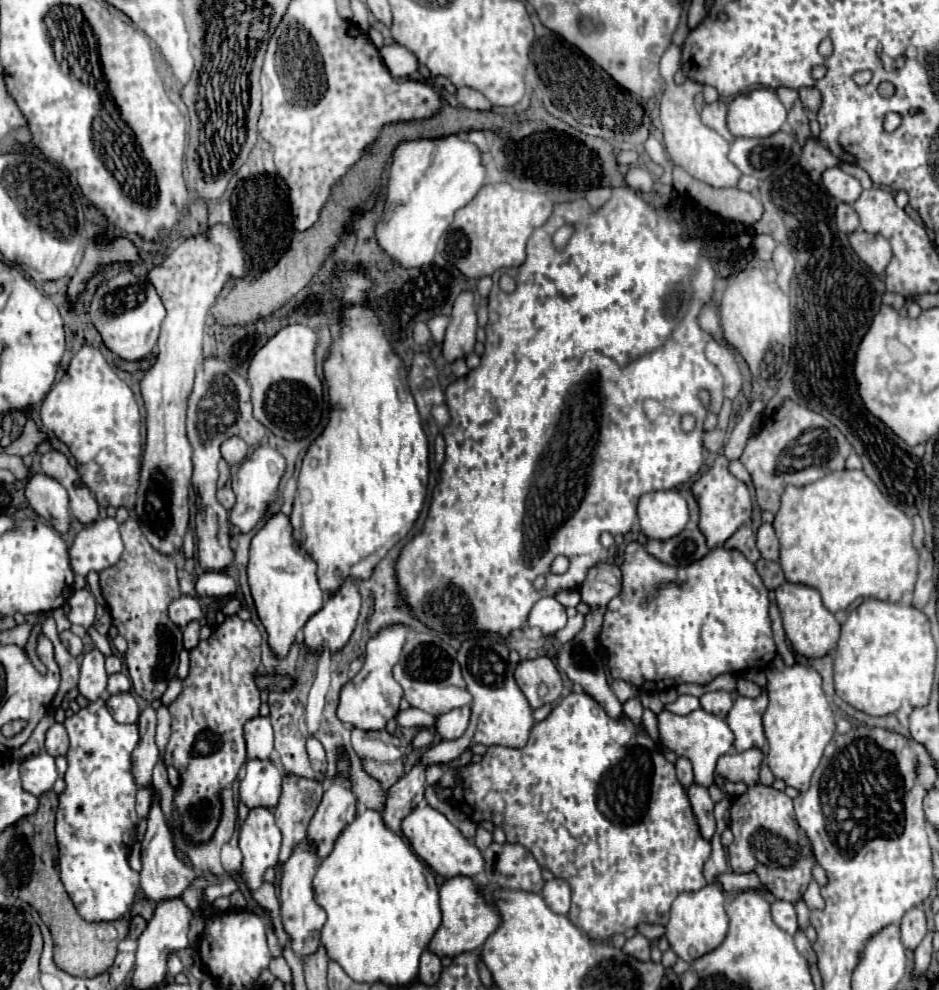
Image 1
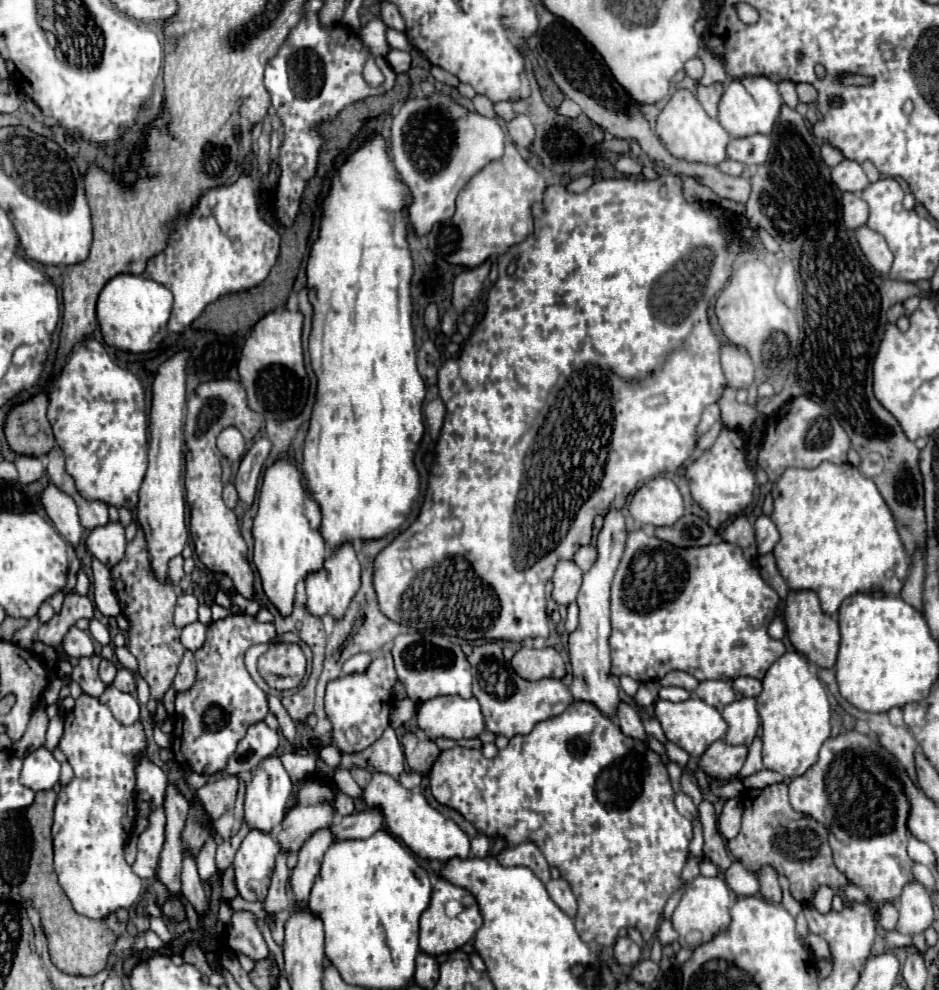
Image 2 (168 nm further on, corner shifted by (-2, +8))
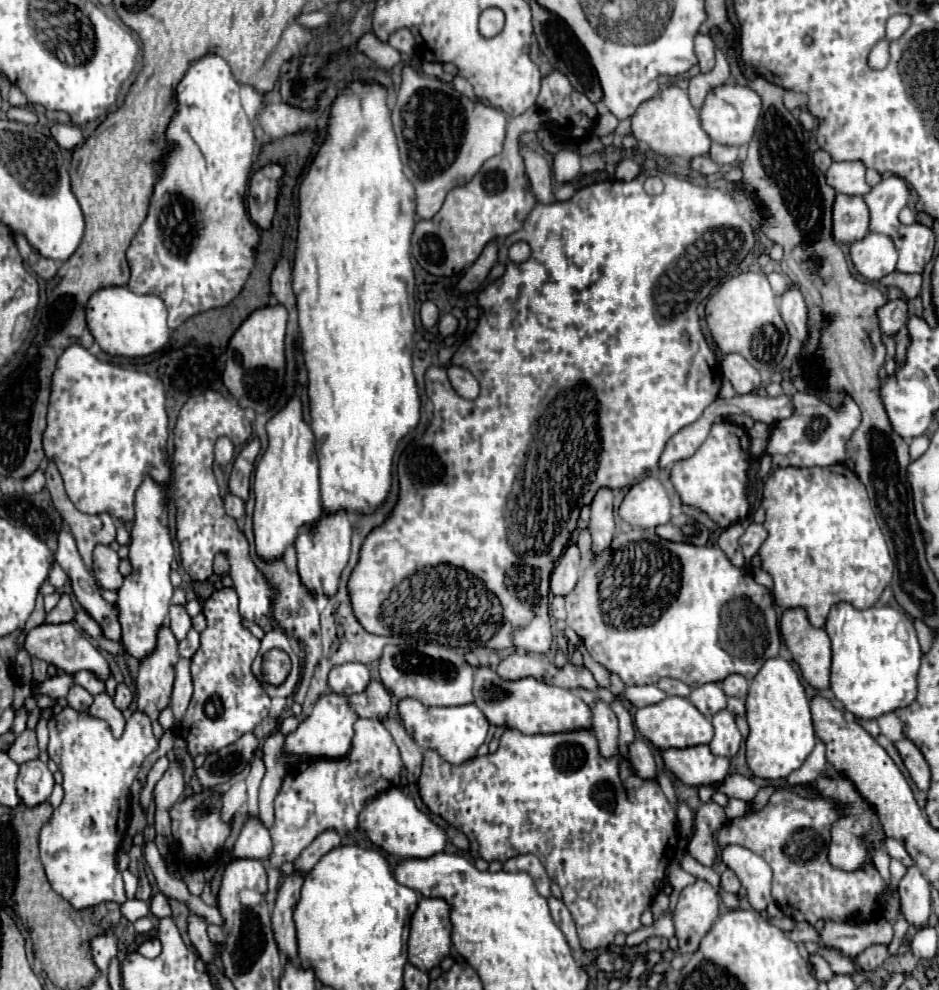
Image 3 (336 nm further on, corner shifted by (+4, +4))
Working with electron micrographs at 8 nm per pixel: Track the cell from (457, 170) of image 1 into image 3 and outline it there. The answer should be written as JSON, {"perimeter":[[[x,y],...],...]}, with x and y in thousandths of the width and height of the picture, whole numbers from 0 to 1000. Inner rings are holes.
{"perimeter":[[[430,67],[428,87],[424,93],[422,107],[417,109],[417,125],[430,164],[430,176],[443,190],[443,216],[445,220],[456,222],[469,212],[475,196],[481,190],[496,186],[520,160],[535,154],[541,119],[532,109],[520,107],[513,101],[501,101],[494,95],[490,95],[481,85],[471,83],[462,77],[447,77],[439,67]]]}

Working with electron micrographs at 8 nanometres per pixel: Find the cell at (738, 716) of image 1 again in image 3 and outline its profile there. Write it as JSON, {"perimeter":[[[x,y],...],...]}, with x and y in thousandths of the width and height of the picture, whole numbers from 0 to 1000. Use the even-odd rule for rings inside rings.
{"perimeter":[[[775,717],[765,719],[758,725],[758,733],[760,733],[760,745],[754,752],[756,760],[760,760],[763,764],[782,766],[790,752],[790,741],[782,729],[782,721]]]}

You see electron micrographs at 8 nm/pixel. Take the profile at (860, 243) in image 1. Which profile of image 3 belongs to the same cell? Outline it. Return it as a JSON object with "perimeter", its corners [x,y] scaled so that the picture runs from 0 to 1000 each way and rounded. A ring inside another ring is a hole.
{"perimeter":[[[927,234],[922,240],[905,248],[905,261],[914,277],[918,277],[922,283],[933,285],[952,275],[956,255],[946,238]]]}

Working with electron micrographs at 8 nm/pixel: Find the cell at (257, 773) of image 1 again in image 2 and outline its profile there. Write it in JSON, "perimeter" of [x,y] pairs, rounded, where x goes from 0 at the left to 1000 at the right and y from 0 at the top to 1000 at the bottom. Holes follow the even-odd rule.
{"perimeter":[[[288,764],[277,770],[277,774],[268,780],[268,786],[262,790],[262,806],[260,806],[260,820],[262,830],[266,836],[275,836],[279,840],[292,838],[302,828],[302,816],[311,800],[311,790],[298,770],[296,764]]]}

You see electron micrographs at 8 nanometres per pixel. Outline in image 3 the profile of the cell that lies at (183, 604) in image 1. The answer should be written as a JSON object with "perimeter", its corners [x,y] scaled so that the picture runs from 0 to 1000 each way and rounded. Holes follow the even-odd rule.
{"perimeter":[[[181,612],[181,636],[185,638],[187,646],[196,646],[202,638],[202,622],[196,612]]]}

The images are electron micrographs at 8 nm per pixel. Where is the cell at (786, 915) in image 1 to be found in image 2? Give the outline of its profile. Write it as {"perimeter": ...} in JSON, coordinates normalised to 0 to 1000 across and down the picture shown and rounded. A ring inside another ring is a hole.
{"perimeter":[[[814,875],[809,881],[807,881],[807,889],[809,889],[809,895],[812,895],[812,905],[831,915],[833,913],[833,899],[831,899],[831,893],[829,893],[829,883],[826,879],[822,879],[820,875]]]}

